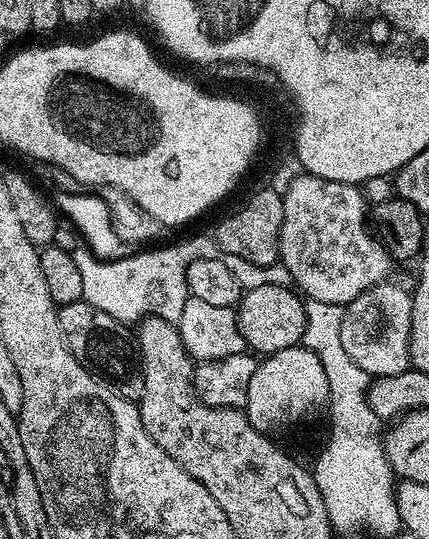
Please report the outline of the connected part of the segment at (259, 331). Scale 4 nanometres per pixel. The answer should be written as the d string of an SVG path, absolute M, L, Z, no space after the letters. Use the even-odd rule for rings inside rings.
M285 283L255 284L241 293L236 305L238 329L244 338L246 348L255 353L269 354L296 348L302 344L306 329L306 306L297 291L285 288ZM290 291L290 292L289 292ZM252 348L255 348L252 349ZM258 351L258 352L257 352Z

